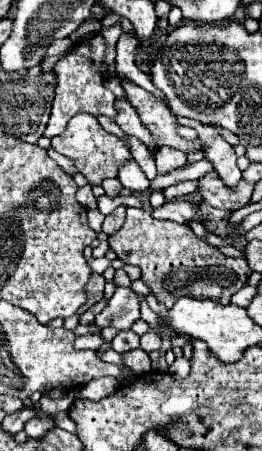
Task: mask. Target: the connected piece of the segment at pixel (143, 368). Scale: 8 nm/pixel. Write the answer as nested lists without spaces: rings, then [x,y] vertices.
[[[133,349],[129,353],[123,355],[123,363],[137,375],[143,375],[143,373],[149,373],[151,371],[151,359],[145,351],[141,349]]]

